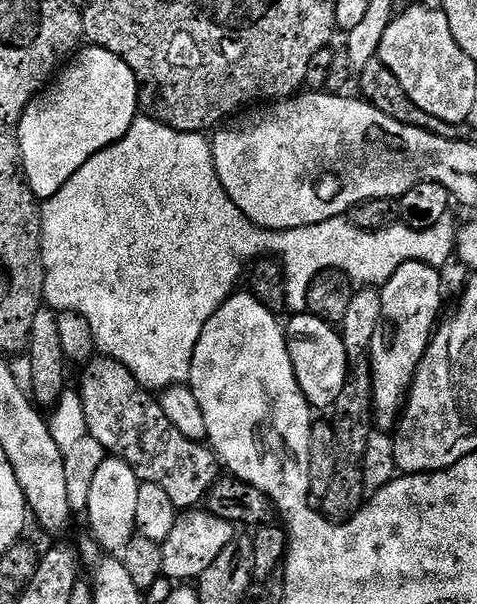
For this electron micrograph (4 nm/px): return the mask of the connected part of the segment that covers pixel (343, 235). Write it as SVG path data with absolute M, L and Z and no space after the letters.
M139 117L135 119L134 124L128 129L128 133L118 143L113 143L111 147L106 147L100 153L96 153L89 159L88 162L81 167L77 173L71 177L66 184L56 192L51 199L45 200L44 206L41 208L42 213L42 264L46 266L46 293L44 296L45 302L50 303L62 303L63 308L66 309L85 309L84 314L88 325L94 327L94 337L96 340L96 347L103 356L115 359L123 363L126 368L136 377L136 381L140 381L140 385L149 389L154 393L161 393L166 390L167 387L177 387L185 384L190 377L190 370L192 369L192 353L196 349L196 341L200 341L200 333L204 333L204 325L212 317L212 313L216 313L216 309L220 309L220 305L224 305L224 301L230 298L231 295L235 294L236 288L234 287L238 283L238 278L242 275L242 266L253 264L255 261L263 257L277 257L281 264L282 270L286 273L286 311L290 313L302 313L306 311L306 294L308 293L308 285L312 285L312 281L321 273L321 271L329 271L331 269L337 269L339 271L345 271L346 276L351 279L356 285L369 285L371 288L381 288L382 284L387 283L392 277L392 273L396 273L396 269L400 269L400 265L405 263L426 263L430 267L436 267L439 269L445 268L445 263L449 259L453 260L456 255L456 240L458 238L458 227L456 223L453 223L453 218L447 217L442 219L432 229L424 229L423 231L417 231L411 227L404 227L401 225L390 226L384 228L382 231L362 231L358 227L354 227L353 224L347 221L345 218L339 217L336 219L329 219L323 223L317 223L316 225L308 225L307 227L301 227L300 229L292 229L291 231L269 231L263 227L258 227L252 221L248 221L244 217L244 213L240 213L240 209L236 209L236 205L232 205L232 197L228 197L228 193L224 193L224 185L220 185L220 177L216 173L216 165L214 164L214 154L210 148L210 139L205 134L196 131L177 131L172 129L168 125L156 122L155 119L149 117Z

